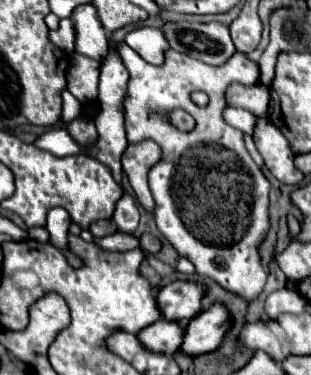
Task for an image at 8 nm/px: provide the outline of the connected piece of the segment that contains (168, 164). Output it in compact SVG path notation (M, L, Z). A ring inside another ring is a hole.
M119 43L119 55L123 57L127 71L129 71L129 87L127 95L123 99L125 109L125 131L129 143L139 143L143 139L153 139L161 145L163 157L161 163L157 163L151 169L151 191L157 203L155 209L155 223L157 229L163 233L163 237L175 247L175 251L181 257L187 257L199 275L207 275L215 279L221 287L227 291L233 291L249 301L253 301L265 285L267 273L261 265L259 245L267 237L267 231L271 227L269 223L269 181L263 175L263 171L255 165L249 151L243 143L243 133L239 129L231 127L223 119L223 111L229 107L227 103L227 89L231 83L241 83L245 87L251 87L259 83L259 65L253 63L247 55L235 53L229 63L223 63L219 67L201 63L185 53L177 53L169 49L165 53L163 65L149 65L143 61L129 45ZM191 91L205 91L209 95L207 107L197 107L189 95ZM169 109L183 109L193 115L197 121L195 129L189 133L183 133L175 129L171 123L163 119L163 113Z

